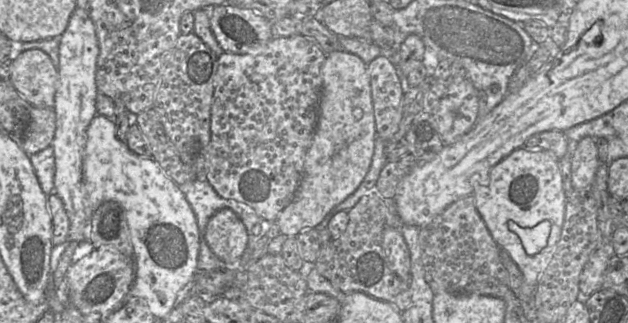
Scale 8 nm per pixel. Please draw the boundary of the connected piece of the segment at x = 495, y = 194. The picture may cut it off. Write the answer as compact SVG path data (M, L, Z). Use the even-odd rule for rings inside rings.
M517 148L490 170L489 182L474 187L472 195L476 209L495 242L507 250L523 273L526 283L536 289L540 276L553 257L565 217L566 196L559 160L548 151Z

